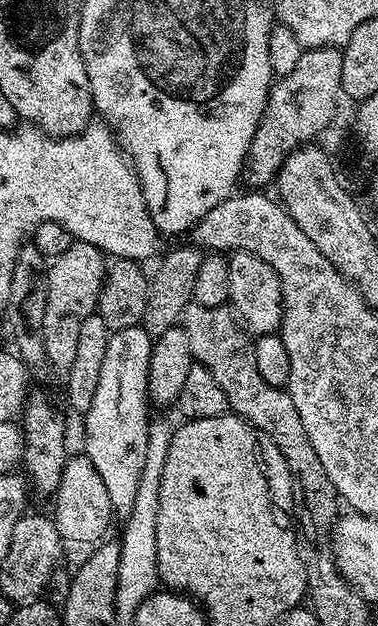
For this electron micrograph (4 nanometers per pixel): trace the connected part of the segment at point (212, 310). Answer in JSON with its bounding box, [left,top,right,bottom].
[180,301,340,539]

